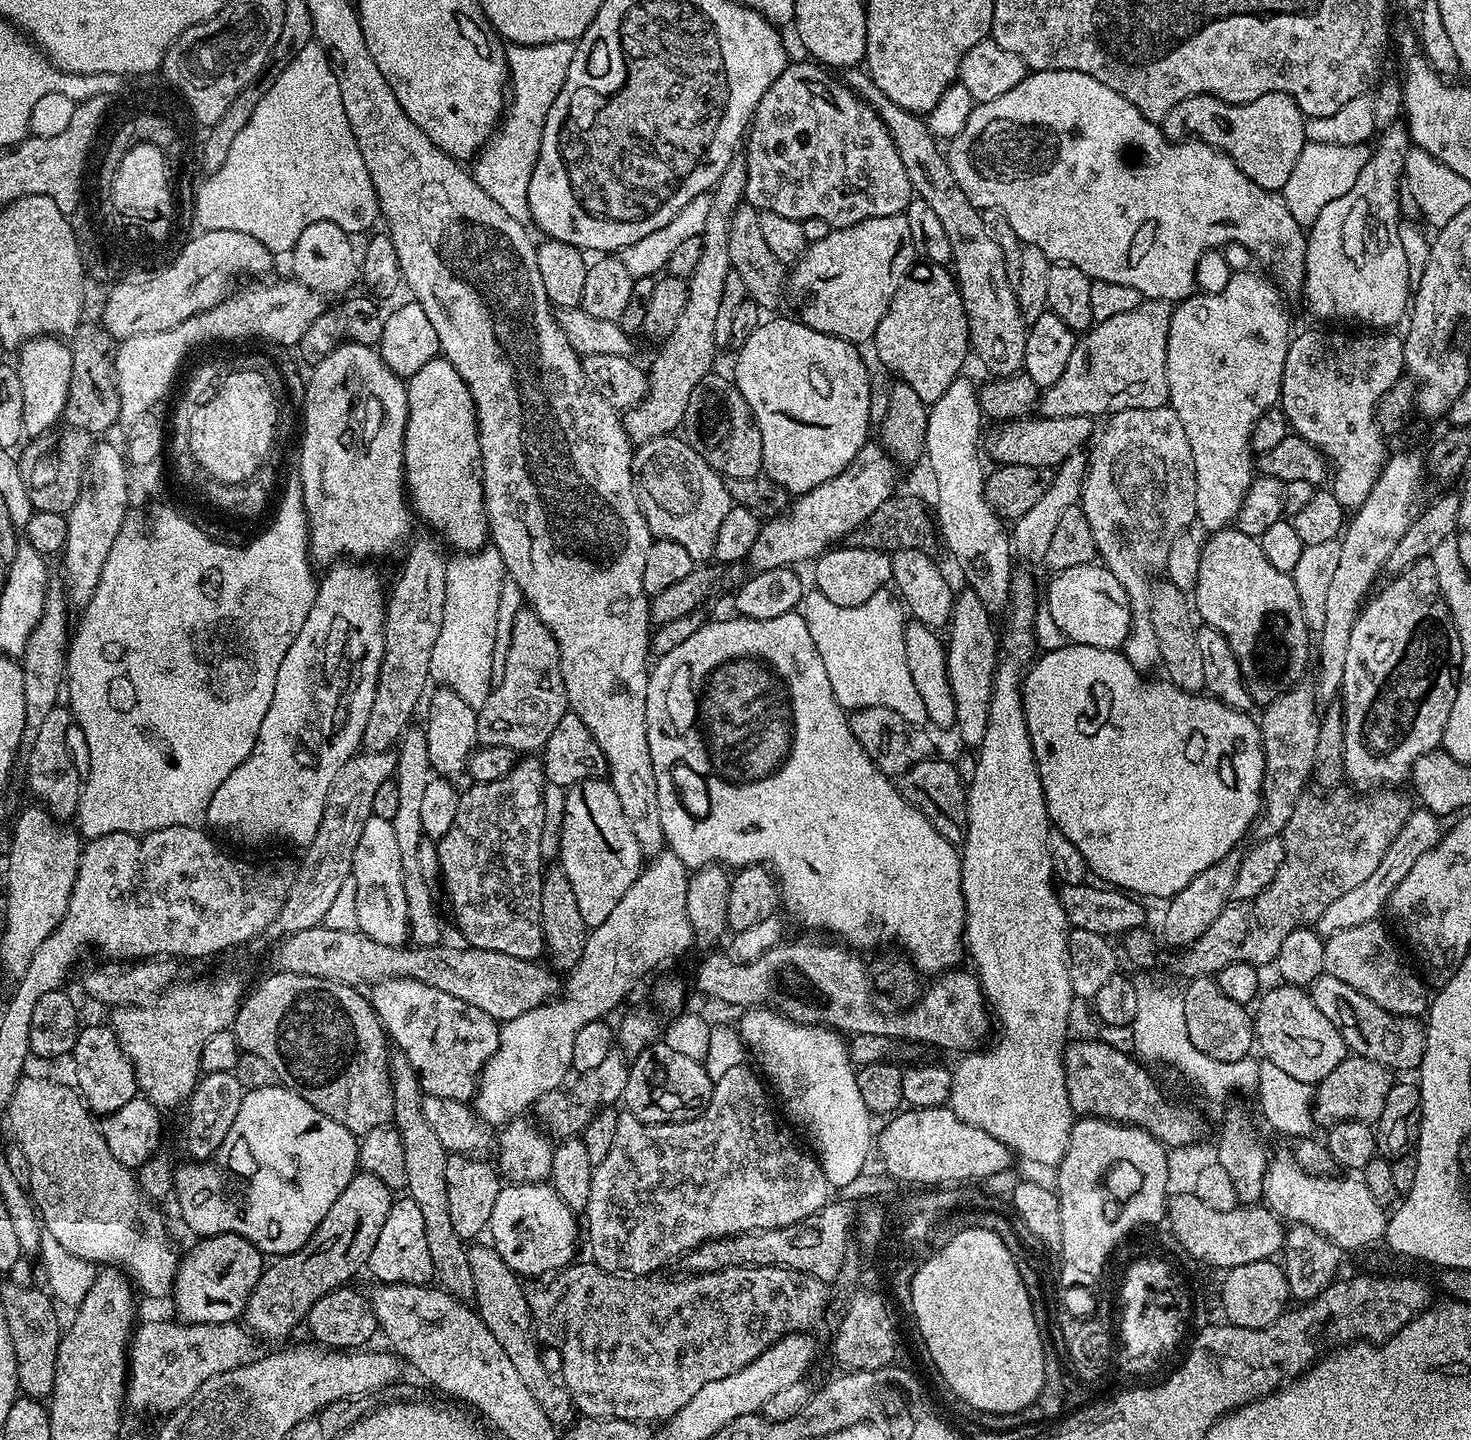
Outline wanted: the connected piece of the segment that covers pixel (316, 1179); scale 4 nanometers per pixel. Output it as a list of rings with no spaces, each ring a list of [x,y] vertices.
[[[277,1086],[275,1088],[263,1088],[253,1092],[245,1092],[242,1098],[242,1106],[238,1106],[238,1115],[234,1118],[234,1126],[230,1126],[230,1134],[226,1134],[226,1142],[217,1150],[216,1155],[210,1160],[199,1162],[188,1162],[185,1168],[177,1167],[174,1172],[174,1201],[180,1207],[180,1216],[188,1223],[188,1228],[192,1232],[197,1232],[197,1237],[217,1236],[218,1234],[238,1234],[246,1238],[251,1244],[256,1245],[261,1252],[272,1258],[279,1258],[290,1255],[299,1248],[306,1246],[307,1240],[311,1238],[315,1230],[318,1229],[322,1218],[329,1213],[330,1206],[337,1201],[338,1196],[342,1194],[349,1185],[352,1176],[358,1171],[358,1140],[352,1135],[346,1126],[338,1126],[334,1118],[326,1118],[306,1098],[302,1098],[297,1092],[290,1088]]]

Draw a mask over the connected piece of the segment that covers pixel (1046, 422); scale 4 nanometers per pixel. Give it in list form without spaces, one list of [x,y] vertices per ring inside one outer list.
[[[1066,416],[1021,418],[1009,420],[999,425],[1000,429],[992,436],[988,452],[996,459],[997,465],[1013,464],[1014,466],[1034,466],[1035,468],[1055,469],[1067,456],[1081,451],[1093,439],[1093,417]]]

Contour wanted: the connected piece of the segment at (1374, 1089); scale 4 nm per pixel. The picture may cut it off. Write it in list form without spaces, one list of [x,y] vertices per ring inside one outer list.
[[[1355,1054],[1345,1055],[1344,1061],[1326,1078],[1322,1078],[1314,1088],[1314,1099],[1311,1101],[1312,1114],[1317,1125],[1331,1126],[1341,1120],[1360,1120],[1364,1124],[1372,1124],[1382,1114],[1382,1106],[1386,1106],[1386,1094],[1394,1083],[1389,1069],[1376,1060],[1367,1060]]]

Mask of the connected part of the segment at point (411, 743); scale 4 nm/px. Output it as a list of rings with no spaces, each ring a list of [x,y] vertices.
[[[408,726],[401,733],[395,745],[396,771],[394,779],[398,786],[398,810],[391,820],[398,841],[398,854],[402,861],[402,886],[406,892],[406,914],[408,915],[408,934],[411,943],[416,946],[436,946],[440,940],[440,916],[436,913],[436,904],[432,901],[430,882],[425,879],[418,863],[418,842],[425,839],[421,823],[421,801],[426,784],[434,773],[430,762],[430,750],[426,750],[424,728]]]

